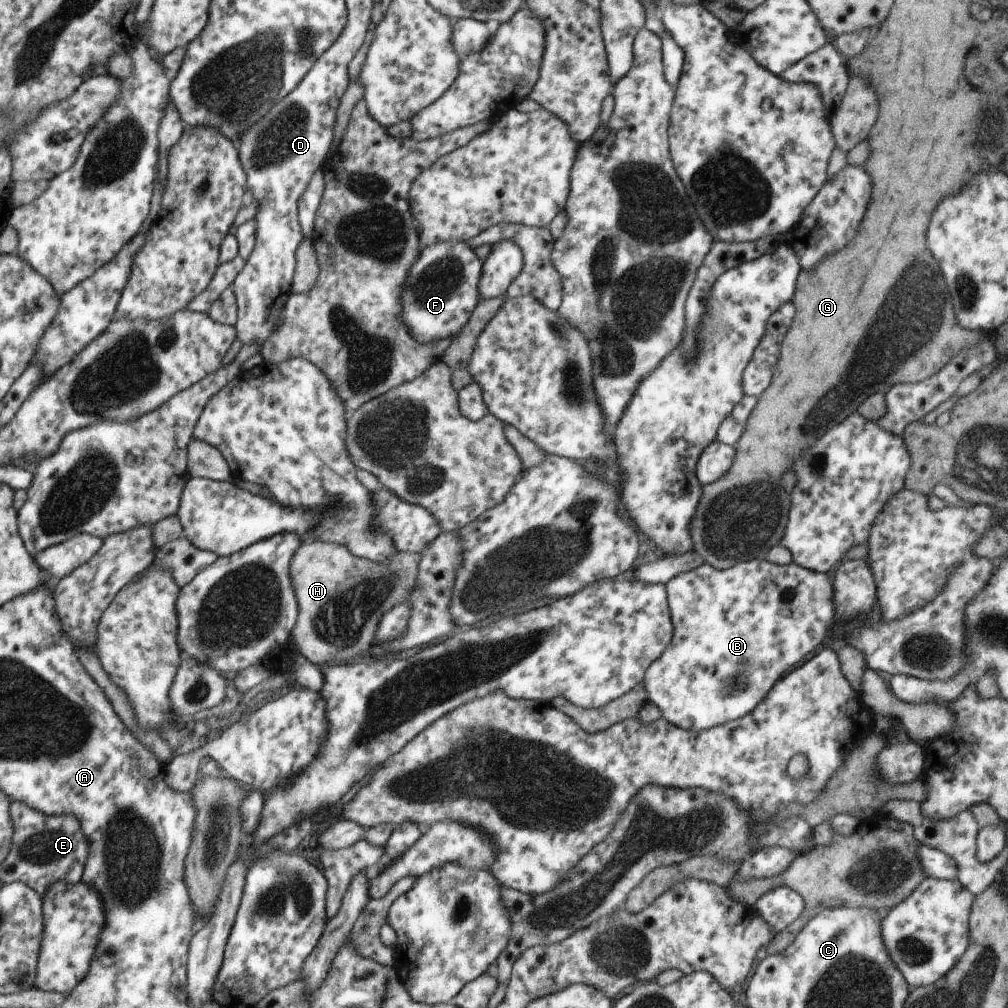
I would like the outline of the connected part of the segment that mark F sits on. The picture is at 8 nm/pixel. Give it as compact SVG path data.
M467 241L441 242L421 248L416 262L410 267L400 295L399 319L414 341L421 345L443 339L453 341L463 332L480 301L482 267L483 262Z

